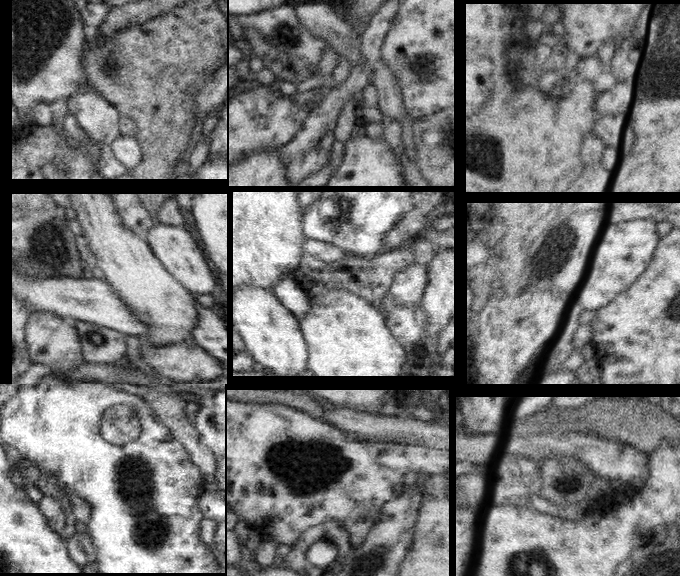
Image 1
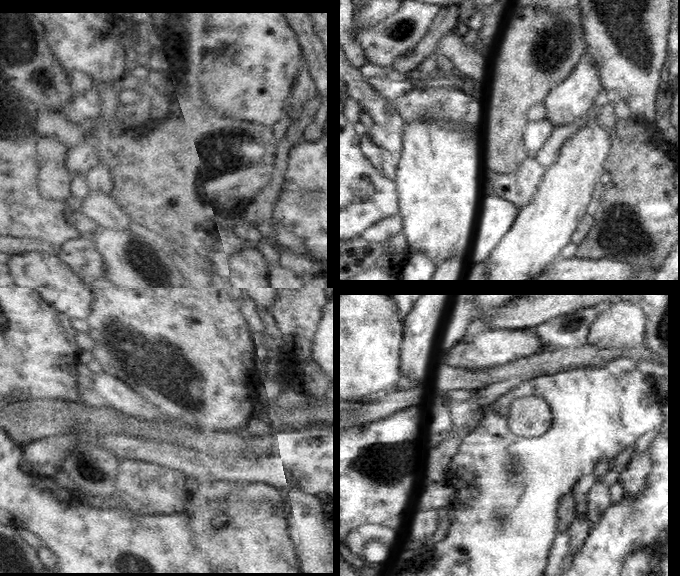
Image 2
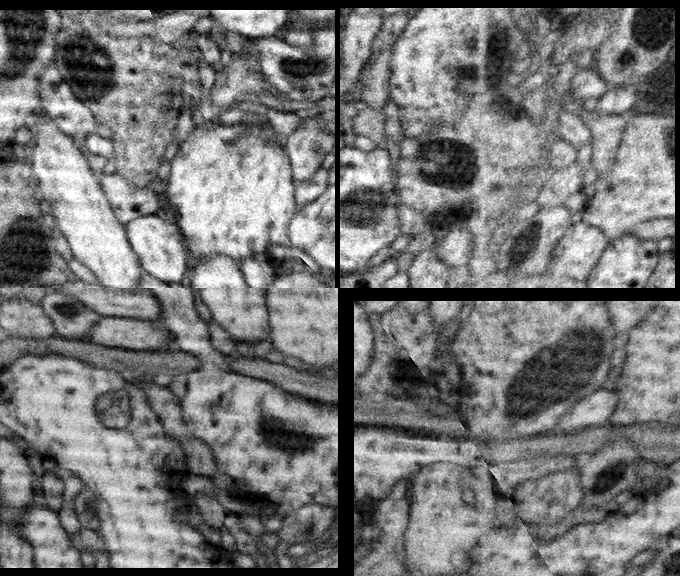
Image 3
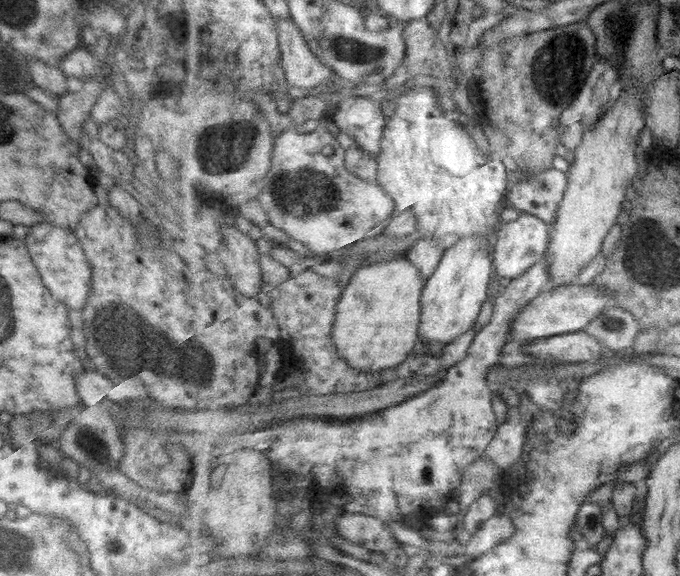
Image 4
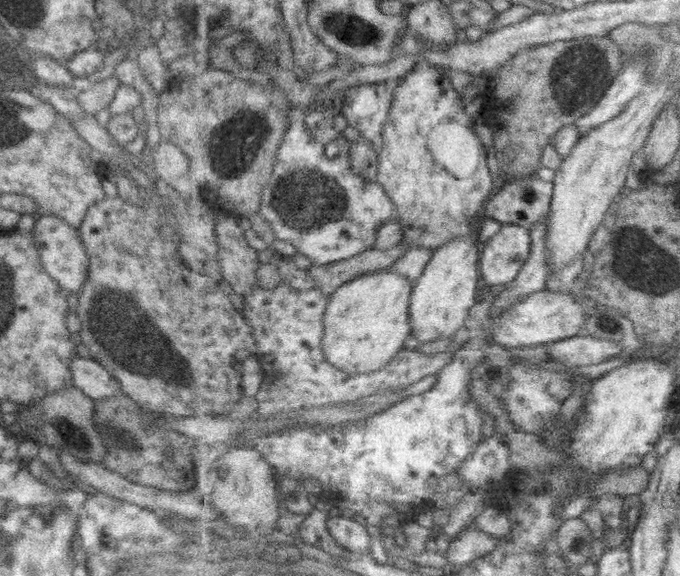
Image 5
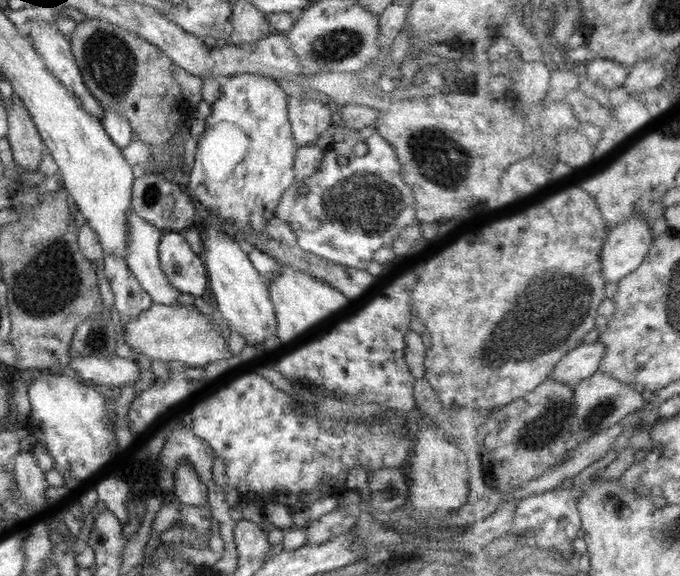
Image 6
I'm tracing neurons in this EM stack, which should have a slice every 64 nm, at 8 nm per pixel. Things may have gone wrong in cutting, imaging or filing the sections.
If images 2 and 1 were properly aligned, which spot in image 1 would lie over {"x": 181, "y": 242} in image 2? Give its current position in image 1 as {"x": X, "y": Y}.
{"x": 521, "y": 223}

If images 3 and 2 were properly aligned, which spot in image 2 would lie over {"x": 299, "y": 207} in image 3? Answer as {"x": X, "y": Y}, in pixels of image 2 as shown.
{"x": 390, "y": 172}

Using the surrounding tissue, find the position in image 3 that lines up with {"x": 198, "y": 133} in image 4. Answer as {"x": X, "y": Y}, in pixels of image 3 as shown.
{"x": 471, "y": 147}

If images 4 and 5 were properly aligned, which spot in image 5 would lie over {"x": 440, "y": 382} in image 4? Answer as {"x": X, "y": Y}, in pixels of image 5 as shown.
{"x": 428, "y": 387}

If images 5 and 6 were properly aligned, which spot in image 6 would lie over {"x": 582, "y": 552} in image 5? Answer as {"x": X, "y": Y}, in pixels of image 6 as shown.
{"x": 94, "y": 541}

